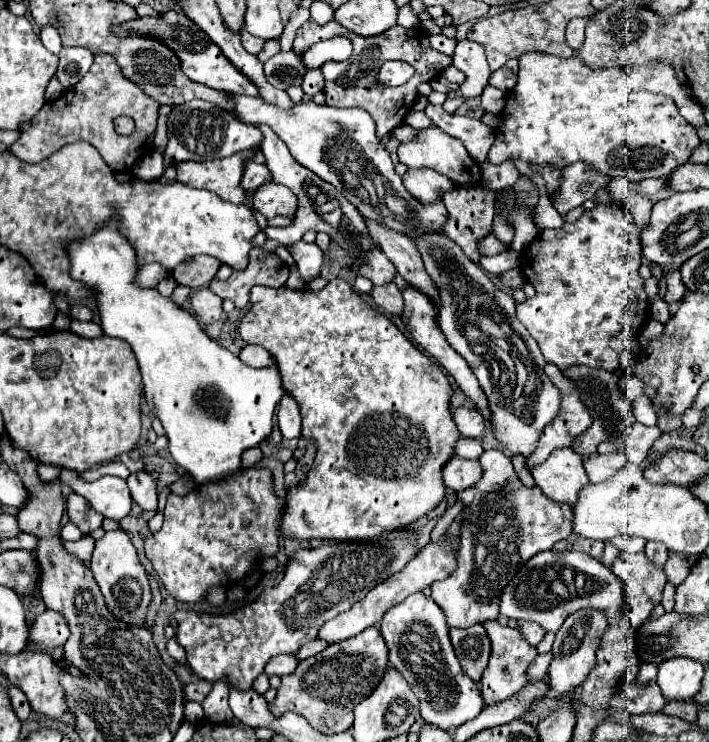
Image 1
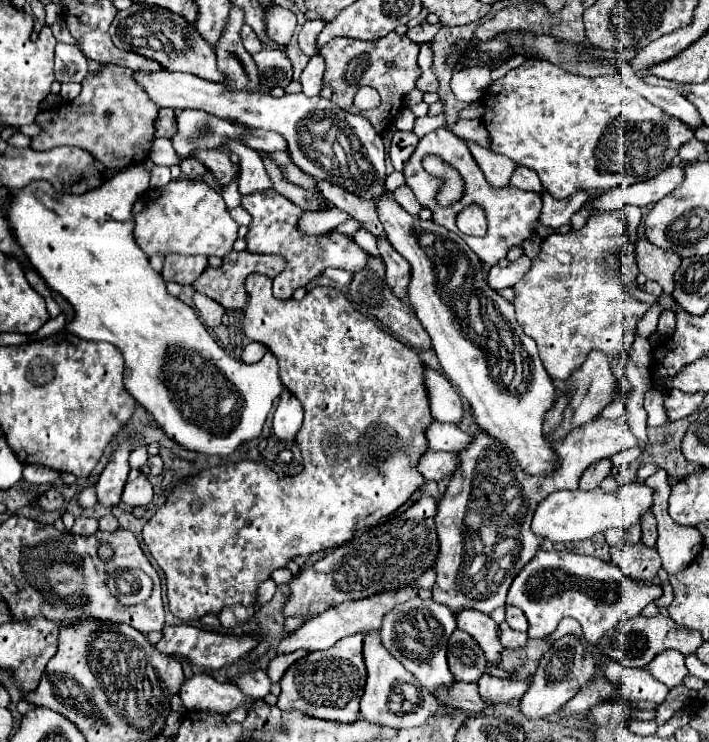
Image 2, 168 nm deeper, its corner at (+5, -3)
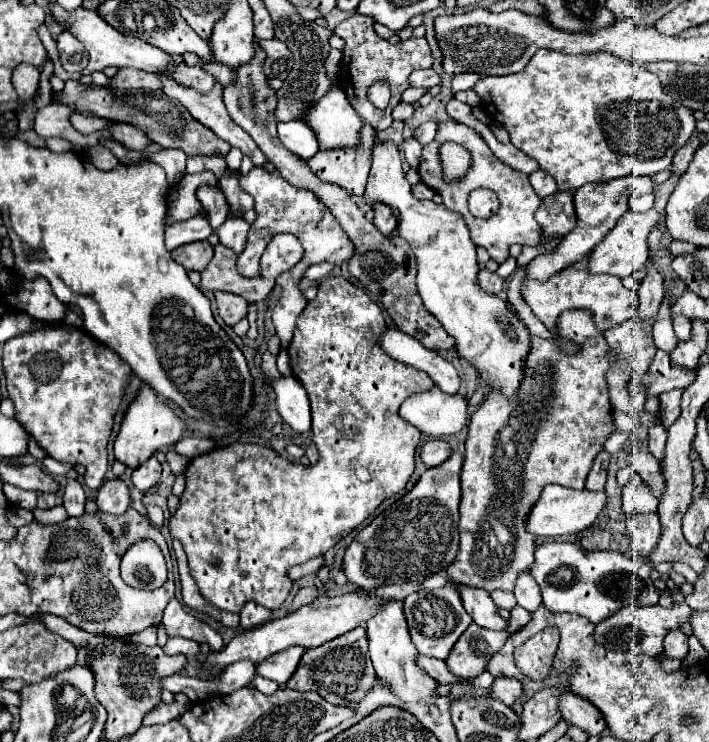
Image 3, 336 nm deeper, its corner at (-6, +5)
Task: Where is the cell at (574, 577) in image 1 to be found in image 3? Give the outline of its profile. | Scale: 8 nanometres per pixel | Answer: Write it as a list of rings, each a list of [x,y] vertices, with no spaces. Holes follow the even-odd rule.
[[[552,541],[536,547],[536,561],[530,569],[540,585],[544,607],[550,613],[576,613],[600,623],[626,605],[656,605],[658,593],[650,573],[654,563],[646,557],[630,557],[620,551],[584,551],[578,545]]]

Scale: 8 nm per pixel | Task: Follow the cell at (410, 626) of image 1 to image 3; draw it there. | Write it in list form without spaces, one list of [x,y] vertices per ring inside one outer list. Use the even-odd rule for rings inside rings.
[[[452,585],[442,587],[442,589],[430,589],[430,591],[420,591],[420,593],[408,595],[404,599],[404,617],[408,623],[412,643],[416,645],[418,653],[426,655],[426,657],[436,657],[440,661],[448,659],[454,643],[464,633],[464,629],[472,623],[466,609],[462,607],[460,593]]]

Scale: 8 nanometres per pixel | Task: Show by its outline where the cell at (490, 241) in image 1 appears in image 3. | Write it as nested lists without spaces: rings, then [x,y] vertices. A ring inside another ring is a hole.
[[[448,121],[448,123],[440,123],[438,125],[438,133],[434,137],[432,143],[428,143],[424,149],[422,149],[422,167],[420,167],[420,177],[422,181],[430,187],[430,189],[436,189],[436,193],[442,195],[444,199],[444,205],[456,213],[460,213],[466,221],[466,225],[470,227],[470,237],[476,245],[482,245],[490,257],[498,263],[506,261],[508,259],[508,247],[518,243],[522,247],[526,245],[540,245],[544,241],[544,235],[542,235],[542,229],[540,225],[536,223],[534,219],[534,213],[536,209],[540,207],[540,197],[534,193],[530,181],[528,181],[528,175],[524,173],[518,173],[518,171],[512,171],[510,167],[504,167],[494,155],[492,151],[488,151],[488,145],[484,143],[484,139],[480,139],[480,135],[476,135],[470,127],[464,127],[462,123],[456,123],[456,121]],[[444,141],[454,141],[454,143],[460,143],[462,147],[466,147],[470,153],[472,153],[472,167],[470,171],[458,183],[444,183],[442,181],[442,167],[440,167],[440,161],[438,161],[438,147],[444,143]],[[478,188],[487,188],[496,191],[496,195],[500,197],[500,211],[496,215],[492,215],[490,219],[482,221],[482,219],[476,219],[468,213],[468,198],[469,194]]]

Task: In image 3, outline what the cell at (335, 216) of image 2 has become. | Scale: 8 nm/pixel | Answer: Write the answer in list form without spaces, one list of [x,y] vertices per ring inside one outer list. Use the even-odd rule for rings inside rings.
[[[390,141],[372,147],[372,169],[364,201],[368,207],[384,203],[398,209],[398,231],[416,255],[416,285],[426,311],[442,323],[448,335],[454,337],[456,353],[478,371],[478,377],[488,383],[490,391],[514,399],[524,381],[524,365],[532,351],[532,335],[506,301],[480,287],[476,245],[470,239],[462,215],[448,211],[434,201],[420,201],[410,193],[410,183],[404,177],[398,149]]]

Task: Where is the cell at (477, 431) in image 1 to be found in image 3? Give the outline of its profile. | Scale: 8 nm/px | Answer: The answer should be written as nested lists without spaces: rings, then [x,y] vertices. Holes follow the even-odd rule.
[[[388,329],[380,343],[384,345],[384,351],[398,359],[400,363],[406,363],[410,367],[416,367],[420,371],[426,371],[428,377],[434,381],[434,385],[446,393],[446,395],[456,395],[460,389],[460,375],[454,369],[454,365],[450,361],[446,361],[444,357],[440,357],[436,351],[430,351],[426,347],[422,347],[416,339],[412,339],[410,335],[404,335],[398,329]]]

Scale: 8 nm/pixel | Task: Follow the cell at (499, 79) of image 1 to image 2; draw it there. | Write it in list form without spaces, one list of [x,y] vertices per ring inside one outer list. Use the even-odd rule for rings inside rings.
[[[505,63],[499,69],[489,69],[489,67],[469,67],[469,69],[457,69],[451,77],[451,91],[455,93],[457,99],[465,99],[465,103],[479,101],[481,95],[485,93],[487,85],[499,77],[503,77],[515,63],[511,65]]]

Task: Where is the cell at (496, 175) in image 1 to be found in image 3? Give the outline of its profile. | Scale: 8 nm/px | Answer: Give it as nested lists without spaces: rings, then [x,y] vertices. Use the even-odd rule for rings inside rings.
[[[538,169],[530,175],[530,185],[534,187],[534,191],[540,195],[540,197],[548,197],[552,193],[556,193],[556,181],[552,179],[550,173]]]

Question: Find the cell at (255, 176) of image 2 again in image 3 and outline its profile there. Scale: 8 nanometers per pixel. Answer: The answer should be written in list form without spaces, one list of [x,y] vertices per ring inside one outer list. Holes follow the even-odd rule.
[[[160,79],[160,81],[164,83],[164,93],[166,93],[168,97],[180,101],[196,121],[200,121],[204,127],[208,127],[210,131],[214,131],[220,139],[228,141],[232,147],[238,147],[244,155],[248,155],[248,157],[252,159],[254,167],[264,167],[264,165],[268,163],[268,157],[260,151],[260,147],[254,143],[254,139],[252,139],[242,127],[238,127],[238,125],[232,121],[232,117],[228,115],[228,111],[226,111],[226,107],[224,107],[224,101],[222,101],[222,85],[216,87],[216,91],[212,91],[212,95],[196,95],[196,91],[188,91],[186,87],[180,87],[178,83],[172,83],[172,79]]]

